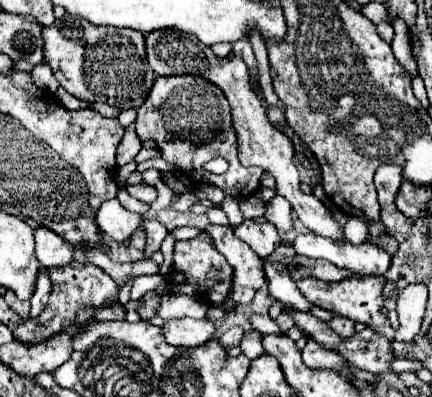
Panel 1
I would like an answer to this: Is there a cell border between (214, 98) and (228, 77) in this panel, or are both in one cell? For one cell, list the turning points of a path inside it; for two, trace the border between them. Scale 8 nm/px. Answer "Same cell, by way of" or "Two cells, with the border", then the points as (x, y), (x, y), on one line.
Two cells, with the border (156, 76), (198, 75), (220, 87), (231, 104), (232, 124), (236, 131), (239, 161), (245, 167), (257, 166)

